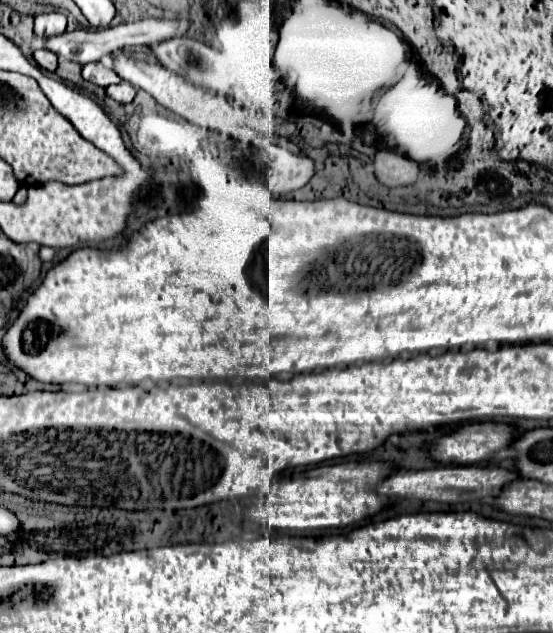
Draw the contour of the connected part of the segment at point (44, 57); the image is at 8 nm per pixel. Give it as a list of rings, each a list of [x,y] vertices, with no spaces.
[[[38,49],[34,51],[34,59],[36,63],[46,69],[46,71],[54,71],[56,69],[56,55],[52,51],[46,51],[46,49]]]

